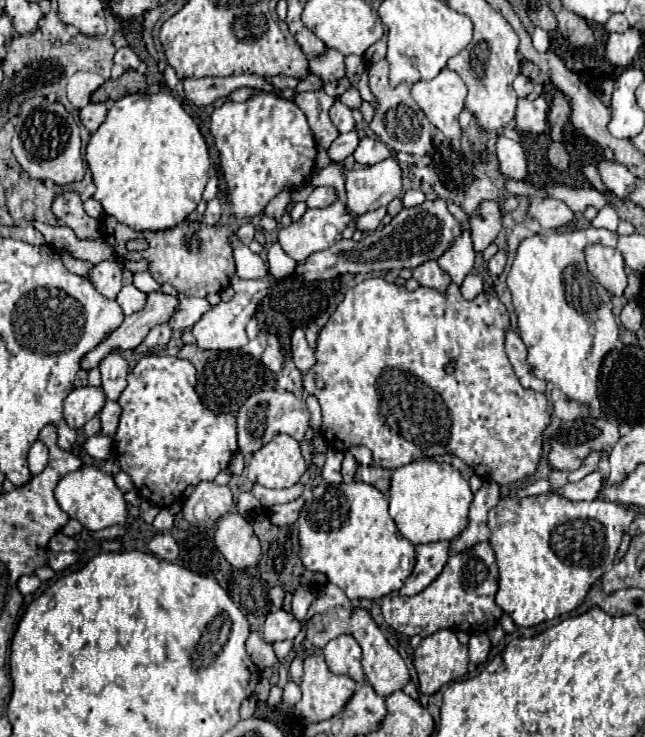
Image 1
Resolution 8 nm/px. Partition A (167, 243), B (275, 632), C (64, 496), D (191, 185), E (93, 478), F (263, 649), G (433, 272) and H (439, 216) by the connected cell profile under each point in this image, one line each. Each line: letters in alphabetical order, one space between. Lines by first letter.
A
B
C E
D
F
G
H

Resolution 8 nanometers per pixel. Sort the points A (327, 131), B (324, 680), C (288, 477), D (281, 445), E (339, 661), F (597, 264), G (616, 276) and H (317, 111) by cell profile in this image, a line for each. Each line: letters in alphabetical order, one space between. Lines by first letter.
A H
B
C D
E
F G

